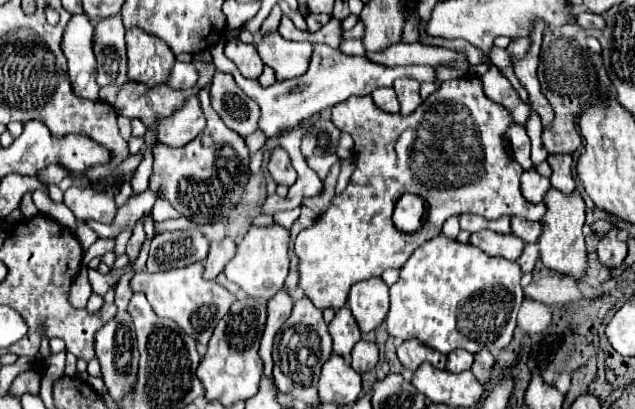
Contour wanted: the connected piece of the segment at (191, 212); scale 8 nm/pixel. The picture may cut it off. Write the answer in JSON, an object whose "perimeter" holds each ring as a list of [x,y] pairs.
{"perimeter":[[[203,86],[197,98],[207,120],[205,130],[181,148],[173,148],[161,142],[153,146],[153,174],[149,180],[149,190],[157,192],[159,198],[169,200],[177,212],[201,226],[227,218],[231,204],[237,202],[249,180],[249,152],[243,138],[237,136],[237,132],[229,130],[211,108],[209,86]]]}

